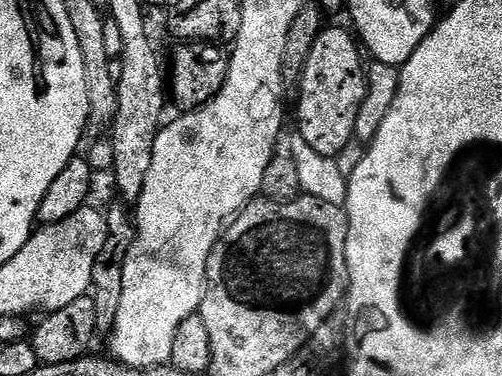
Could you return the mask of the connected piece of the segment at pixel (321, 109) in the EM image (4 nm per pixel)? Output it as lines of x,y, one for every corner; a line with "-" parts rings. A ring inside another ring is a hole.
331,27
320,30
318,39
314,39
310,59
306,59
304,64
304,73
300,77
298,86
298,92
300,92
300,102
296,105
296,117
300,120
298,134
318,155
331,158
337,158
346,145
354,140
356,136
354,123
358,120
358,107
362,107
362,99
366,95
368,86
366,61
360,58
361,46
357,38
351,32
349,33
344,29
331,29

